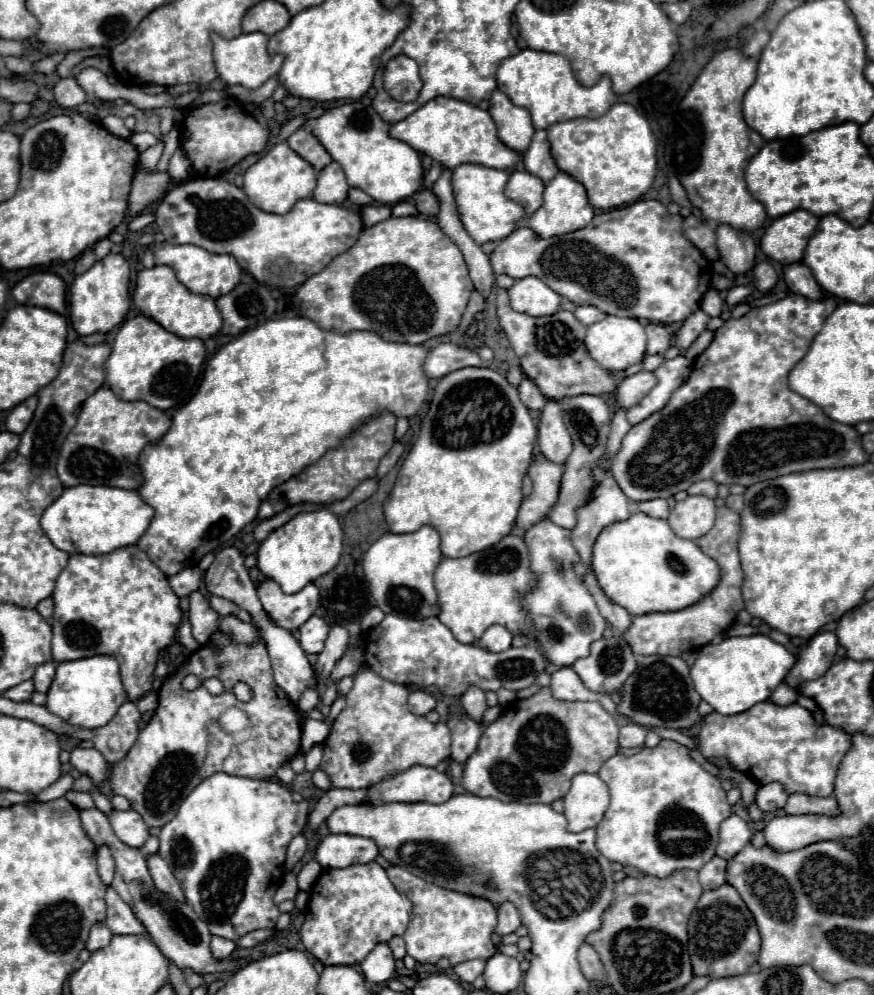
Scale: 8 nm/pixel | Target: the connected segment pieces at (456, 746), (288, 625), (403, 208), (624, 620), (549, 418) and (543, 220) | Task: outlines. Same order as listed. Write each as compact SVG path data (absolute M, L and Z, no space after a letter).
M450 714L450 732L452 732L452 758L464 764L466 758L476 750L482 728L466 714Z
M264 580L258 586L258 598L264 606L268 618L284 628L284 630L298 630L318 608L318 588L308 584L304 590L296 594L284 594L274 580Z
M398 202L392 206L392 216L422 216L412 202Z
M592 572L584 578L584 582L586 582L590 594L592 594L594 600L596 600L600 614L612 624L614 630L618 630L620 634L624 634L624 630L628 630L628 626L632 624L632 616L630 616L622 606L614 604L614 602L600 590L600 586L598 586L598 582L596 582L596 578L594 578Z
M550 400L542 410L542 418L538 426L538 446L540 452L550 462L556 464L564 464L568 460L568 454L572 452L572 438L562 422L560 406L554 400Z
M558 172L556 178L544 190L544 204L526 220L526 224L540 236L540 238L554 238L560 234L568 234L572 230L580 230L588 226L594 218L594 208L588 204L586 190L580 182L572 180L568 174Z

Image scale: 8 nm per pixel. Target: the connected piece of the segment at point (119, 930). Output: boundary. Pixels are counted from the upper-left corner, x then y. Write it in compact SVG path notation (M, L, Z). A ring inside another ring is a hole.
M108 886L106 890L106 922L112 930L112 934L138 934L138 936L148 936L148 930L140 926L140 920L132 914L132 908Z

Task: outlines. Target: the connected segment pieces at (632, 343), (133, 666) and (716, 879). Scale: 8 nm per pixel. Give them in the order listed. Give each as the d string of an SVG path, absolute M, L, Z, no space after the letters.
M606 316L604 320L588 326L586 340L584 340L590 356L608 372L616 374L622 372L646 356L646 334L644 326L636 318L620 318L620 316Z
M124 546L110 554L100 556L72 554L68 566L60 572L56 580L52 598L54 598L54 616L50 620L50 626L54 634L52 638L54 662L70 662L100 654L114 656L120 664L122 684L126 690L126 698L130 702L140 700L152 690L158 654L160 650L164 650L174 642L184 612L180 610L180 598L172 592L166 574L160 568L156 568L138 546Z
M714 856L698 874L700 874L700 884L704 890L712 890L716 886L722 886L726 882L726 860L720 856Z

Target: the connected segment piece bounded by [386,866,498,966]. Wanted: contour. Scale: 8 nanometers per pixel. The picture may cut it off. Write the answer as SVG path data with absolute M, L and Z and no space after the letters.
M390 866L386 874L390 882L396 886L396 890L406 894L414 904L408 930L404 932L404 942L408 954L416 962L436 964L440 958L448 958L450 964L456 966L476 958L488 960L498 952L490 938L498 922L498 910L492 902L488 902L486 898L460 894L456 890L446 890L436 884L428 884L426 880L414 876L412 872L400 866Z

